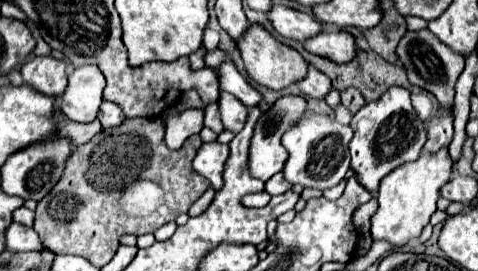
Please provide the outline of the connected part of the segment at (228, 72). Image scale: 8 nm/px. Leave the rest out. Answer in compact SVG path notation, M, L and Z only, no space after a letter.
M224 60L224 62L218 66L216 74L218 74L220 90L226 90L226 92L234 94L244 106L250 108L250 106L256 106L256 104L262 100L260 92L254 90L254 88L242 78L242 74L236 70L236 66L234 66L232 60Z

